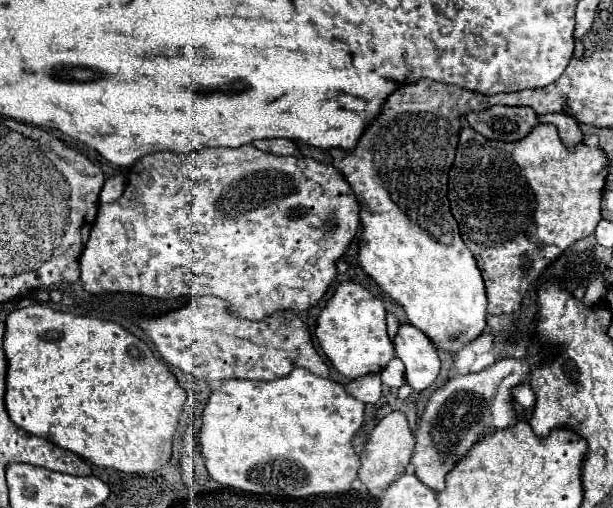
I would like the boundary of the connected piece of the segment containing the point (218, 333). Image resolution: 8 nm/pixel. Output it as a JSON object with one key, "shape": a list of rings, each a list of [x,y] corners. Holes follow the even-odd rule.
{"shape":[[[203,295],[175,311],[157,317],[137,317],[135,325],[153,341],[159,355],[169,365],[179,367],[195,379],[207,383],[225,379],[273,381],[287,377],[295,367],[303,367],[313,375],[331,377],[329,365],[313,347],[309,325],[293,311],[277,311],[261,321],[249,321],[233,315],[225,299]],[[287,319],[289,329],[281,327],[281,323],[287,323]]]}

